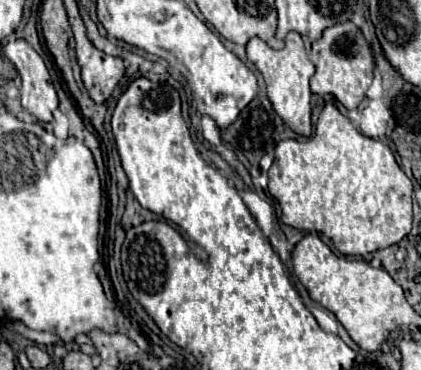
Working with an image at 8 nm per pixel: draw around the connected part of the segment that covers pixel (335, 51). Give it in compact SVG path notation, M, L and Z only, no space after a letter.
M341 22L323 32L319 38L319 60L317 60L317 72L311 78L311 92L325 96L335 96L347 110L355 110L359 102L365 98L367 88L373 80L373 50L371 44L365 40L363 32L353 22Z

